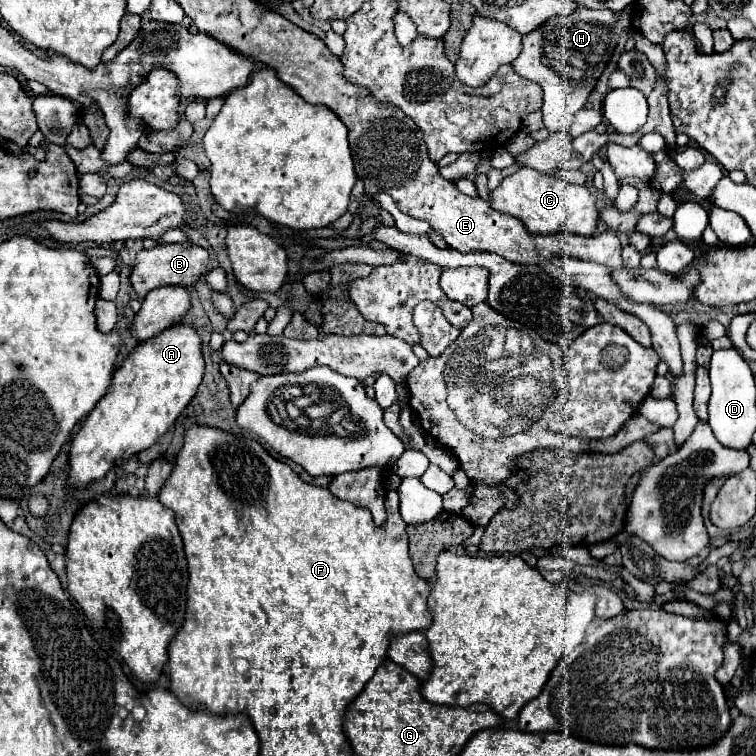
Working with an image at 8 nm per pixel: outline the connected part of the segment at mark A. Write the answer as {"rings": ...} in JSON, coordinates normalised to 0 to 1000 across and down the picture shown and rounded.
{"rings":[[[228,430],[206,446],[188,451],[151,491],[146,517],[127,533],[101,573],[90,604],[90,636],[111,644],[135,634],[146,618],[201,591],[233,557],[241,541],[259,522],[270,499],[267,446],[251,430]]]}

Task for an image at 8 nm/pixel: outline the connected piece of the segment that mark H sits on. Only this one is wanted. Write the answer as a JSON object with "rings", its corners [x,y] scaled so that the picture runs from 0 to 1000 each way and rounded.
{"rings":[[[767,9],[754,22],[733,22],[722,28],[709,41],[693,46],[690,52],[690,67],[680,78],[677,89],[685,99],[690,99],[698,107],[706,107],[720,120],[720,165],[725,173],[741,173],[751,171],[757,165],[757,157],[762,147],[767,147],[778,126],[786,120],[788,107],[794,104],[796,94],[802,91],[820,46],[833,38],[833,12],[825,12],[823,30],[812,28],[812,17],[794,12],[775,12]]]}

